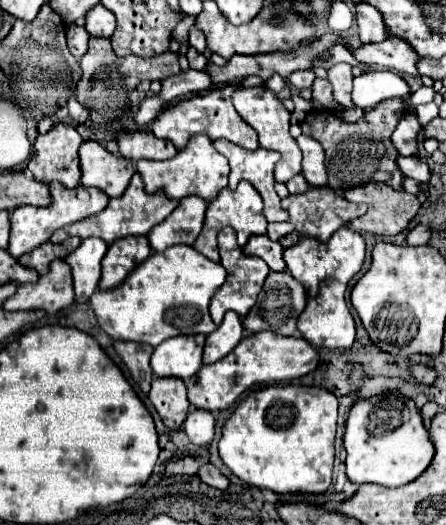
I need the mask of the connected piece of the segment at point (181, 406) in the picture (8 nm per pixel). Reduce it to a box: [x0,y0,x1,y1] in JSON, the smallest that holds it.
[149,379,189,429]

